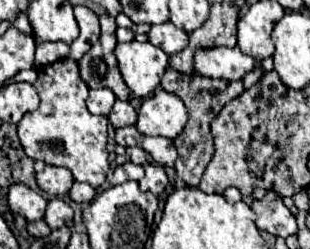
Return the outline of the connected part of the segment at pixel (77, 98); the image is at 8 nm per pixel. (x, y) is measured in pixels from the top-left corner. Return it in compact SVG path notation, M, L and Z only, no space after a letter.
M64 58L54 64L42 66L38 70L38 80L34 82L34 88L38 90L40 106L38 110L24 114L24 118L16 126L26 156L32 160L36 156L44 164L64 166L74 174L74 180L88 182L90 186L98 188L106 180L106 172L110 170L106 150L108 118L88 112L88 86L80 78L78 64L70 58Z

